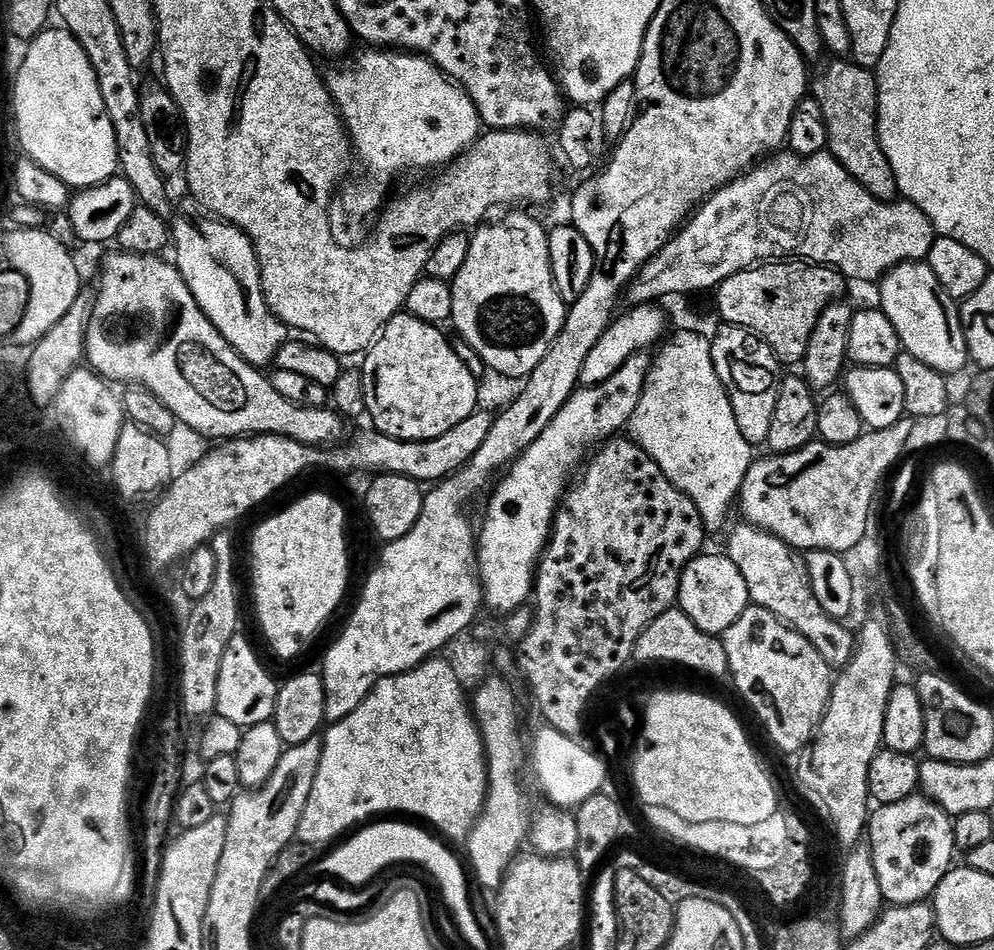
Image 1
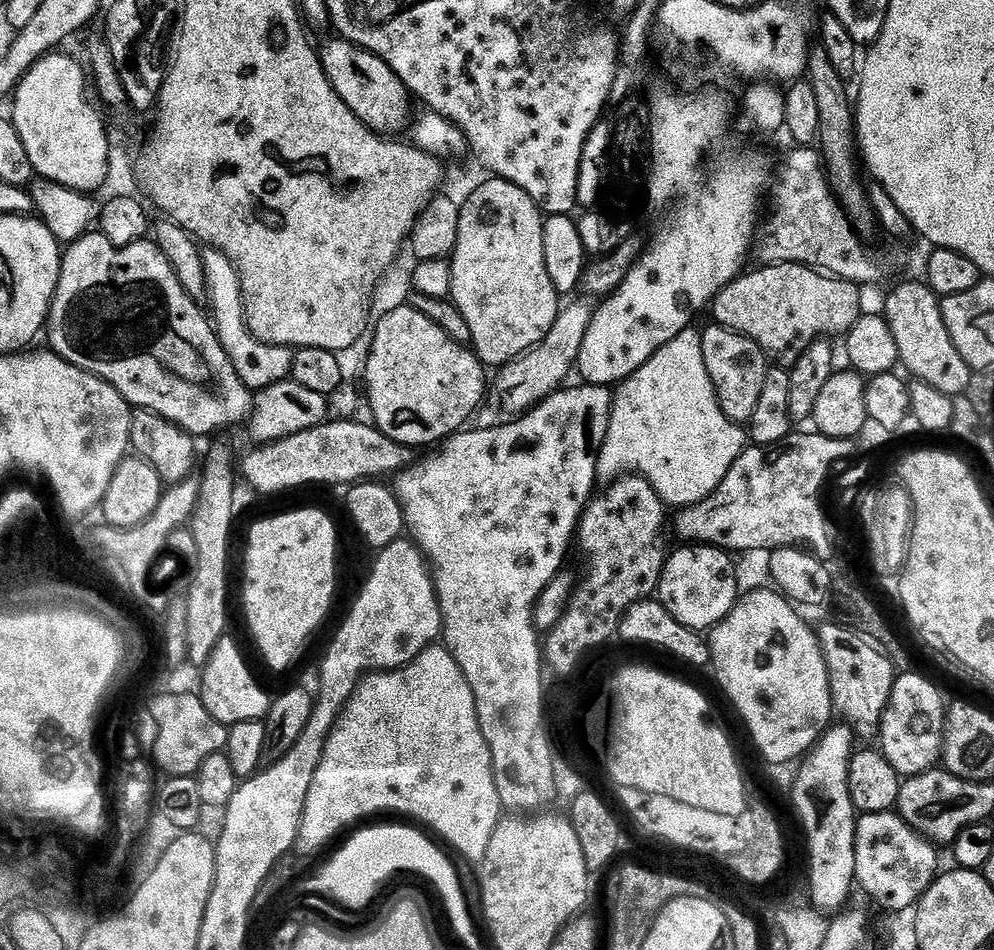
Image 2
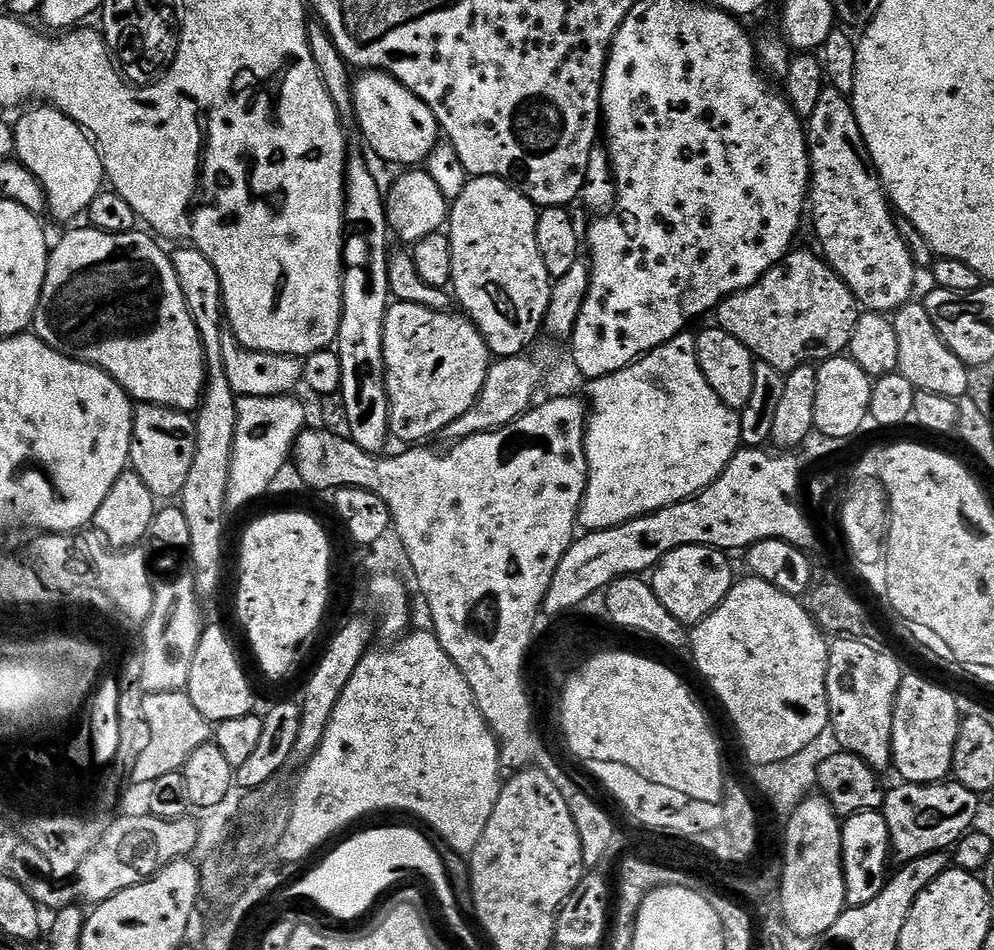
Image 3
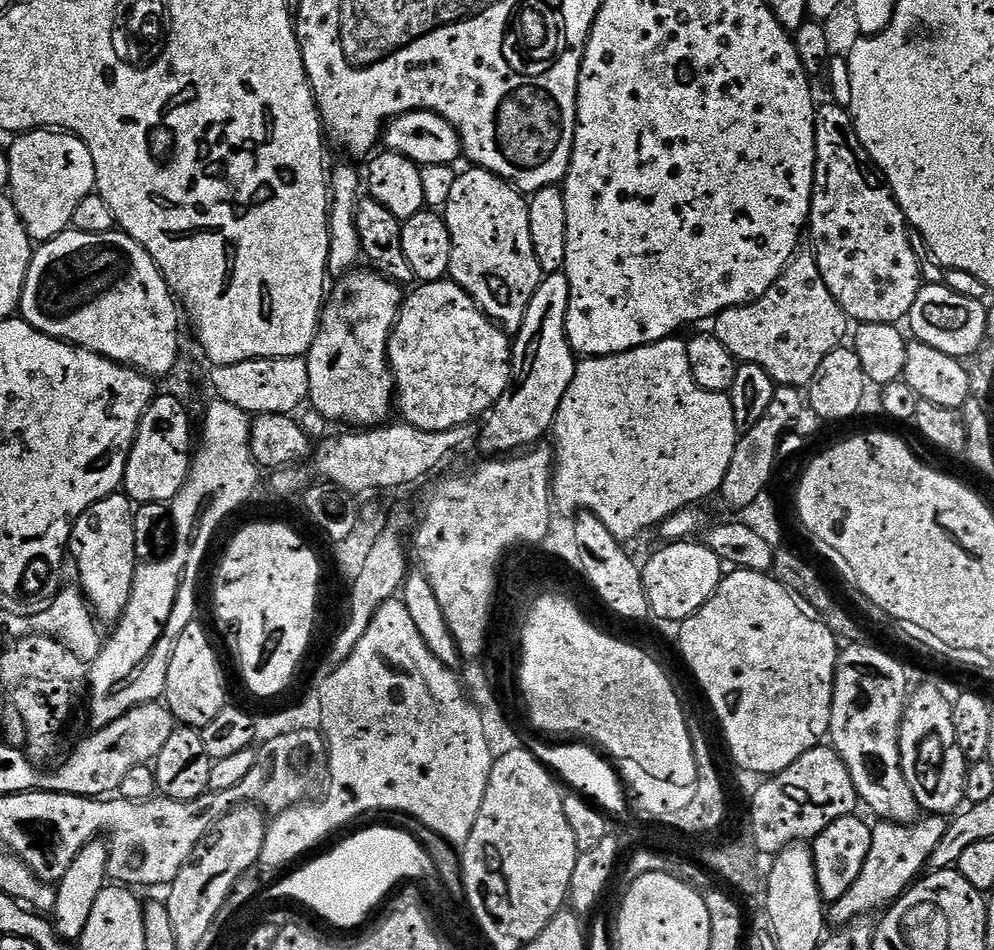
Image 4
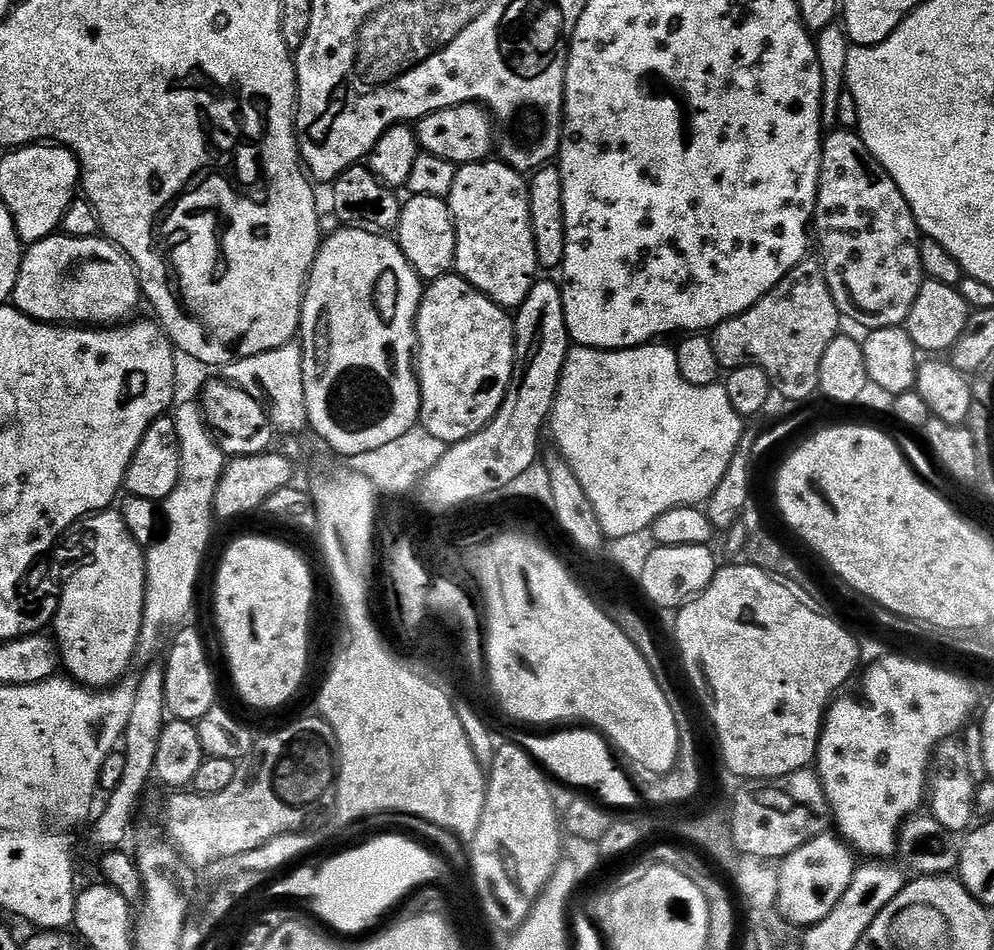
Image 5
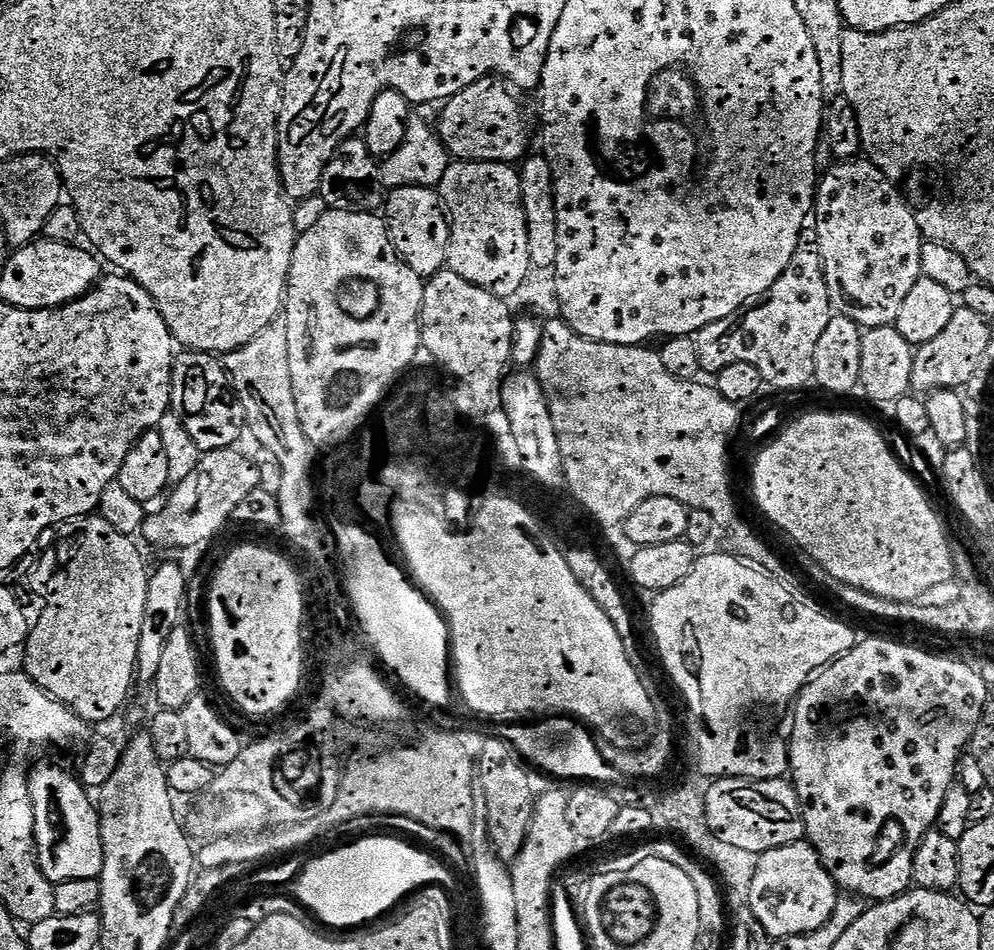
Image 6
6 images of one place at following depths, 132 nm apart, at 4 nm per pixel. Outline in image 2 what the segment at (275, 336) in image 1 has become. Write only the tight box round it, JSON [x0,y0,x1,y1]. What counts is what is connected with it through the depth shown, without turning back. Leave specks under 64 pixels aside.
[203,250,293,390]

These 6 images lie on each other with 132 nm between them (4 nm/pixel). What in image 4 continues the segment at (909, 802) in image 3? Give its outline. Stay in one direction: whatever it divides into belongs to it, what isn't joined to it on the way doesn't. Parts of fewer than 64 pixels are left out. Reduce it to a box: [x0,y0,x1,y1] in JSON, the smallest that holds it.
[831,814,949,926]

